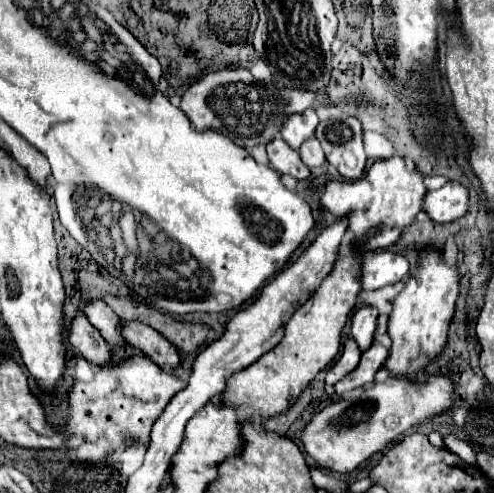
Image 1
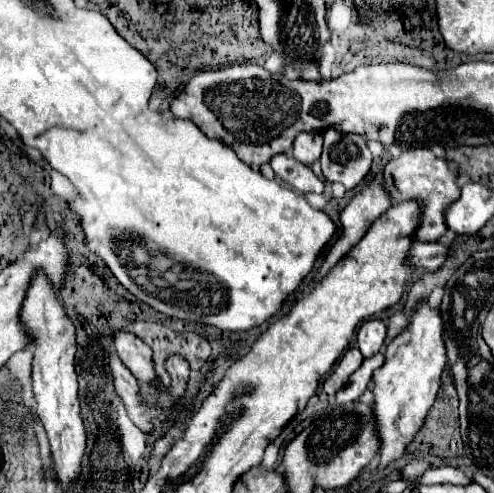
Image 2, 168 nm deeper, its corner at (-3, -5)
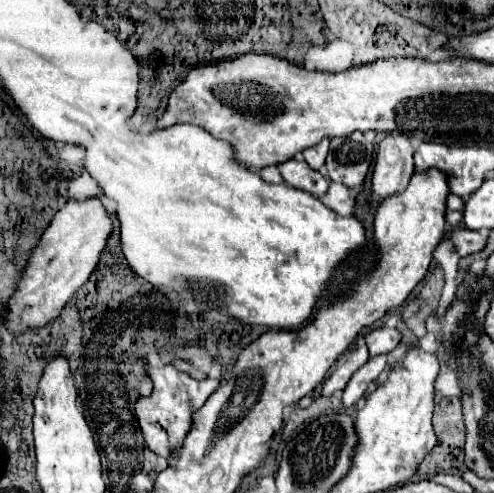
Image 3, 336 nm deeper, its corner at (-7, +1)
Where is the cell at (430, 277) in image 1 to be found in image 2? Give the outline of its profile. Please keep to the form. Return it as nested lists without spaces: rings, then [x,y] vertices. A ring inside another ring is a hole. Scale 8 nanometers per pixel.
[[[420,302],[410,320],[410,328],[394,338],[386,348],[386,362],[372,376],[372,410],[376,416],[376,434],[380,438],[380,462],[378,470],[384,470],[392,462],[404,456],[406,446],[416,438],[424,426],[424,418],[432,408],[440,376],[446,364],[446,348],[442,342],[442,318],[438,310],[432,310],[426,302]]]

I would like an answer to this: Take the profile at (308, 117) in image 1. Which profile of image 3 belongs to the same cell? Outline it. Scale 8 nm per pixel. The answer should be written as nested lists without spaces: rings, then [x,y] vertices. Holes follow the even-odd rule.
[[[324,138],[322,142],[318,142],[316,146],[310,146],[306,148],[304,152],[304,160],[314,168],[314,170],[320,170],[324,166],[324,158],[328,154],[328,138]]]

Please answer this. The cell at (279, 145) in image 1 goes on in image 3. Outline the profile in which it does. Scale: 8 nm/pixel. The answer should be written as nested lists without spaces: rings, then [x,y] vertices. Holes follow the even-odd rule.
[[[290,158],[282,164],[278,164],[278,170],[280,170],[280,174],[288,186],[306,190],[314,196],[320,196],[328,190],[328,180],[320,172],[312,170],[304,160]]]

